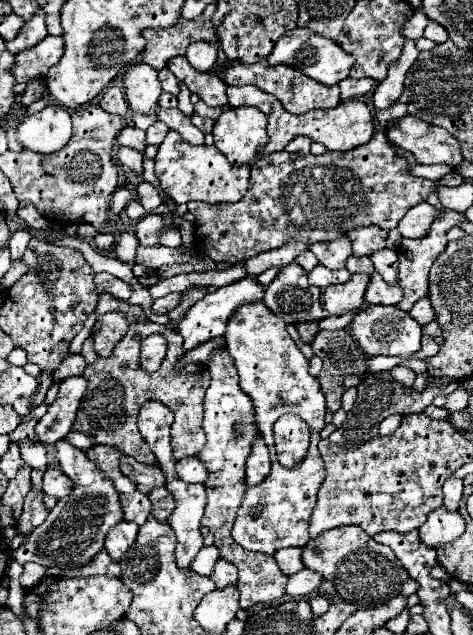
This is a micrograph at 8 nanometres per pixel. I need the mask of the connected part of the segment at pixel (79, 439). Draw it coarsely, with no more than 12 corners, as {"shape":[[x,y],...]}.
{"shape":[[70,432],[66,440],[88,450],[94,446],[94,440],[88,432]]}

